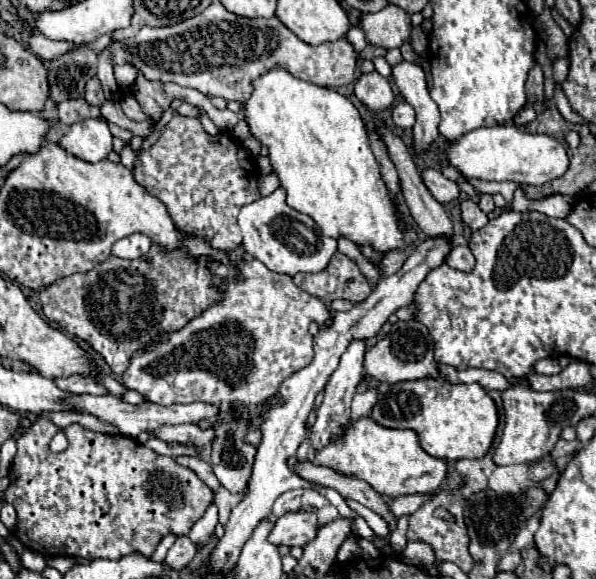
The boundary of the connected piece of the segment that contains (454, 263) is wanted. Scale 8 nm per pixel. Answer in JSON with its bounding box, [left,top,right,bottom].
[446,246,474,272]

